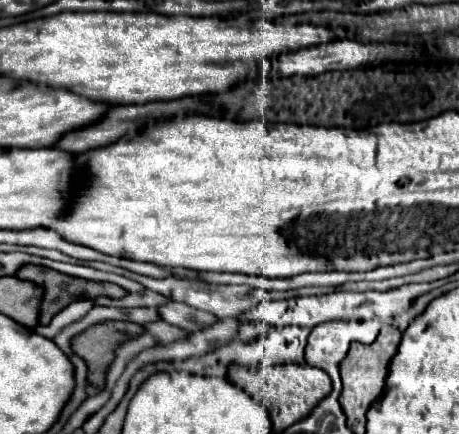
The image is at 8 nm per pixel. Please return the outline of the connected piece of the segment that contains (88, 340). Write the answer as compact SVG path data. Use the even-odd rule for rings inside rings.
M107 320L71 338L71 348L87 364L87 394L93 396L105 386L105 372L121 342L139 334L143 328L133 322Z

